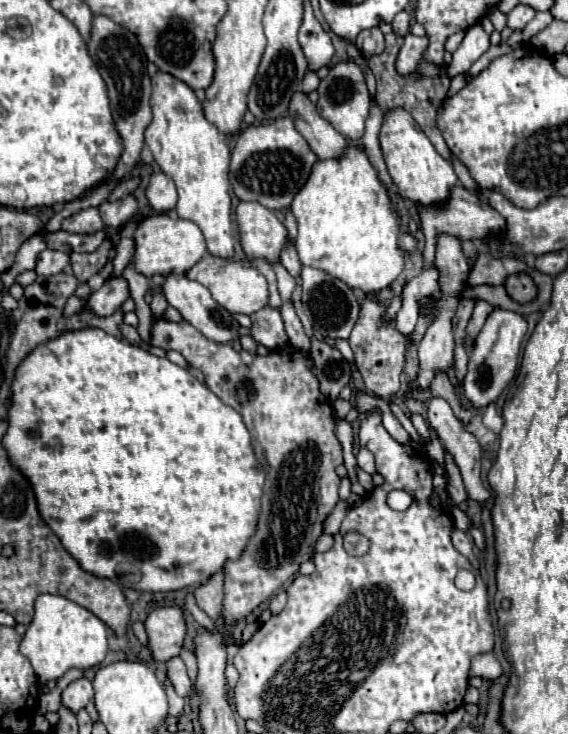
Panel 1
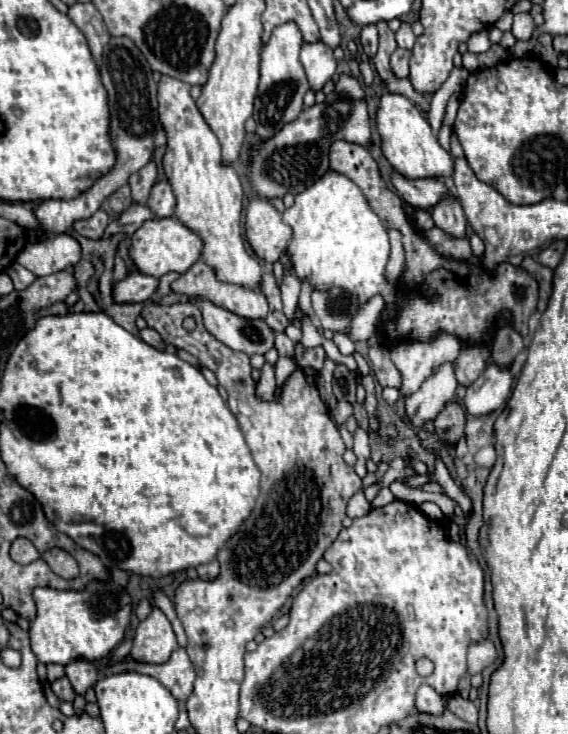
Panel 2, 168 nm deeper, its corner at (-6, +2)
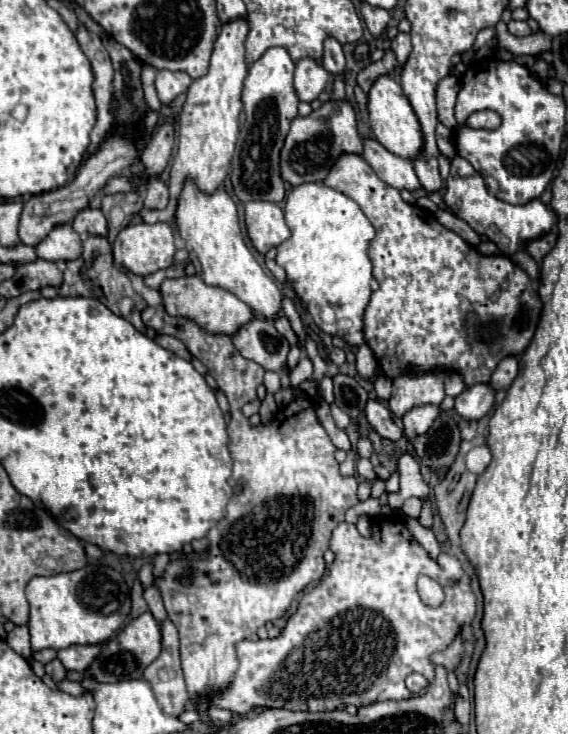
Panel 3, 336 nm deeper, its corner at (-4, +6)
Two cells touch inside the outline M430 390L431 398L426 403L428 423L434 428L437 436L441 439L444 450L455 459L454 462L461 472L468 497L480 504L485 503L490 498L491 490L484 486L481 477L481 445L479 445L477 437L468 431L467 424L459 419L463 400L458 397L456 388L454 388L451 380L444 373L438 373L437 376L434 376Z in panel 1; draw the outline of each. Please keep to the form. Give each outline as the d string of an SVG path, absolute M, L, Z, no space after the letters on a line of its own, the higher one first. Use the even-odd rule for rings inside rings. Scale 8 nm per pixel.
M438 373L437 376L434 376L430 390L432 398L443 398L453 409L454 416L459 418L463 400L458 397L456 388L446 374Z
M430 398L426 403L428 409L428 423L434 428L437 436L441 439L446 450L455 459L455 464L461 472L462 481L465 490L471 499L485 503L490 498L491 490L485 487L481 477L481 445L477 441L477 437L468 431L467 424L462 422L458 417L454 416L453 409L449 403L443 398Z

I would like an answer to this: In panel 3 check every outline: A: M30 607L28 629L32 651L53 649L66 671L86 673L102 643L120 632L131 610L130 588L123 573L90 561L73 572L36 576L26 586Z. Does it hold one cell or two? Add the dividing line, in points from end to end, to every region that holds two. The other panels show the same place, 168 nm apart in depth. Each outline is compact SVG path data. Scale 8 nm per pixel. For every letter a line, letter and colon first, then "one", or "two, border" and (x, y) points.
A: two, border (100, 646), (96, 643), (74, 644), (62, 647), (57, 651)

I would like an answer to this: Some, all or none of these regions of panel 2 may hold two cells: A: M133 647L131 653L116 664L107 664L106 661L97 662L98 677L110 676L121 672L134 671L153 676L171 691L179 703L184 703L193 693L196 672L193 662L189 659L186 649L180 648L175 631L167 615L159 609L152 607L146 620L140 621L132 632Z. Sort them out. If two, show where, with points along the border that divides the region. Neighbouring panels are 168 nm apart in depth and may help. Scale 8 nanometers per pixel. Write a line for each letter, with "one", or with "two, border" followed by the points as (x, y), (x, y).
A: two, border (179, 646), (162, 663), (144, 662), (136, 660), (129, 655)

